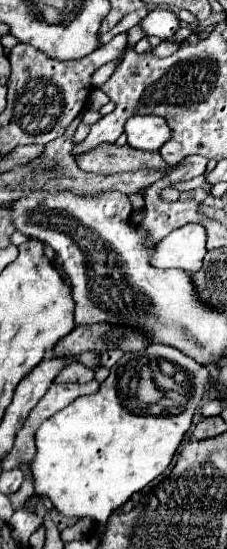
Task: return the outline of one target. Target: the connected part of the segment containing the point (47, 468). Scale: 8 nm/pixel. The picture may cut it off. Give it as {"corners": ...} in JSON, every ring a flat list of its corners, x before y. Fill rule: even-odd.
{"corners":[[173,348,173,355,167,355,167,359,181,363,181,369,191,377,193,399,189,399,189,407,181,415,133,415,123,409,117,397,117,363,101,383,99,393,75,399,37,427,37,451,31,463,35,495,47,497,63,517,89,517,105,523,133,493,169,467,203,395,211,391,209,371,182,352,177,355,177,351]]}

